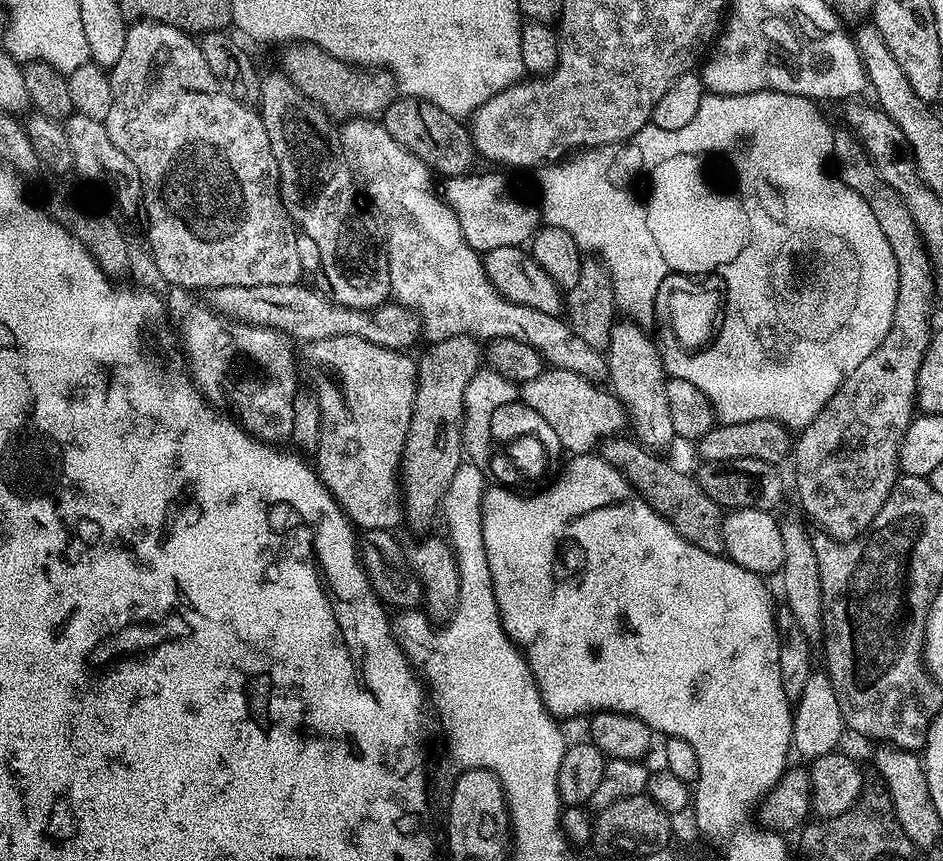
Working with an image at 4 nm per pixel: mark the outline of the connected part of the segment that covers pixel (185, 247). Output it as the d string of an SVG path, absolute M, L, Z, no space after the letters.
M156 20L135 21L126 34L126 47L122 50L122 58L118 58L118 62L110 70L110 90L114 94L114 102L110 102L110 114L106 114L103 121L106 134L110 134L114 146L118 146L118 150L122 150L122 154L126 154L126 158L130 158L130 162L134 162L138 170L142 208L146 216L148 212L146 243L151 248L158 269L168 280L169 285L177 284L180 288L211 290L222 286L286 286L301 283L301 241L298 239L298 229L288 216L288 211L284 208L280 197L278 162L274 158L274 150L270 146L266 126L255 107L238 102L233 96L226 94L218 78L210 74L210 66L206 66L206 58L202 54L199 43L189 33L169 24L159 24Z

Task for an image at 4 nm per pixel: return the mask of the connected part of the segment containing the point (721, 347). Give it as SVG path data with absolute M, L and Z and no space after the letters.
M781 92L737 96L705 94L698 114L678 130L662 130L649 122L629 140L586 148L561 164L548 162L539 169L538 211L543 223L566 230L566 234L578 242L581 253L595 254L607 267L617 309L651 336L669 377L694 382L694 386L710 398L717 421L722 424L773 420L788 430L810 426L854 366L882 346L882 338L886 338L894 322L894 302L898 298L898 262L894 262L894 250L890 250L890 242L886 242L878 218L874 218L870 206L866 206L866 198L843 184L839 175L824 169L824 159L832 156L834 128L828 125L820 108L815 100Z

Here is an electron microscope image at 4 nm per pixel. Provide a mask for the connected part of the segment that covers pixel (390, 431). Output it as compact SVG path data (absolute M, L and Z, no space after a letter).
M357 336L310 340L298 352L298 368L308 379L311 395L322 412L320 445L314 467L326 490L338 501L345 516L360 530L396 530L404 518L402 485L398 479L416 397L417 361L404 352L366 342Z

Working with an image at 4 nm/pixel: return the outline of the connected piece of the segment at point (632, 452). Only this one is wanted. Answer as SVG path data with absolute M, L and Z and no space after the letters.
M615 434L601 440L598 444L598 455L610 466L614 466L631 482L636 493L646 501L651 508L682 534L694 546L706 550L715 556L724 552L724 540L720 537L722 509L719 504L702 490L699 480L691 471L683 472L663 460L663 455L653 454L643 444L635 439L627 440L624 434Z

